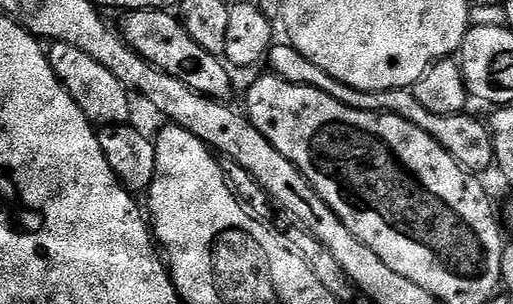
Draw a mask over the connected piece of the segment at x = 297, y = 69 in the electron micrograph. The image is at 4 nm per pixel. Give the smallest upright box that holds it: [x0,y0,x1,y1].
[267,44,495,172]

